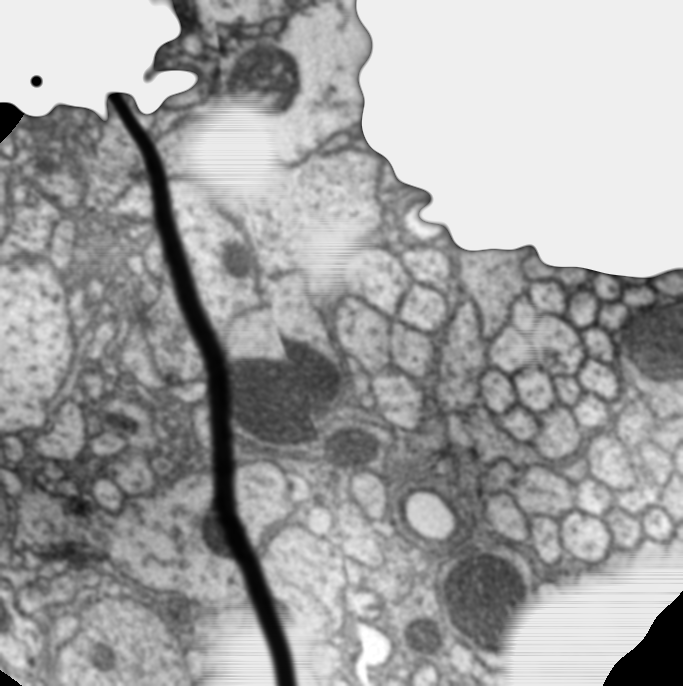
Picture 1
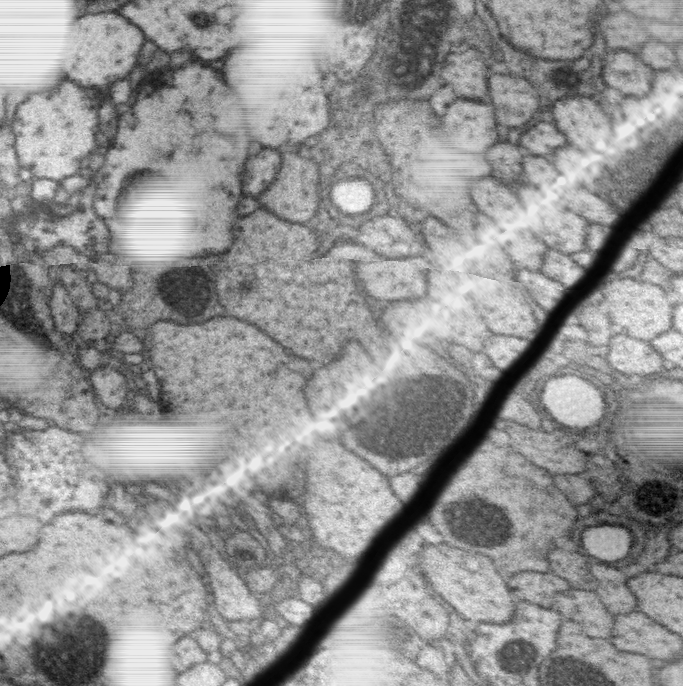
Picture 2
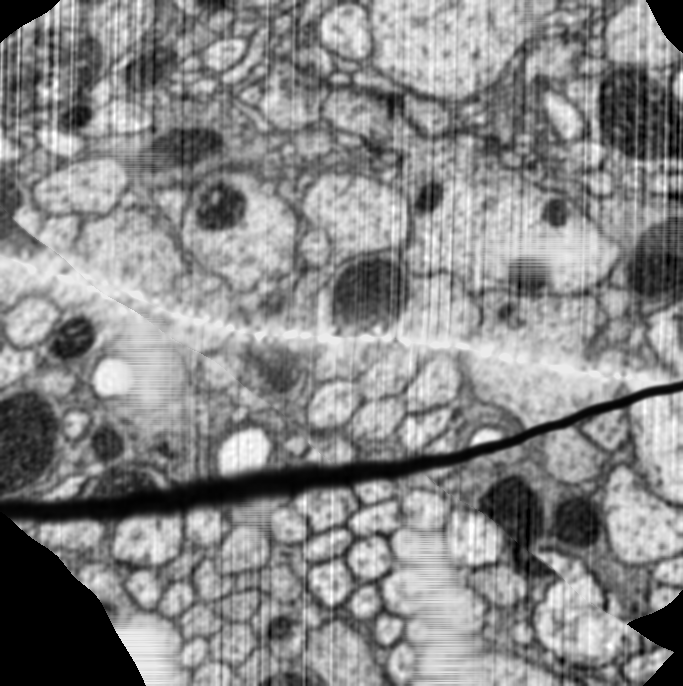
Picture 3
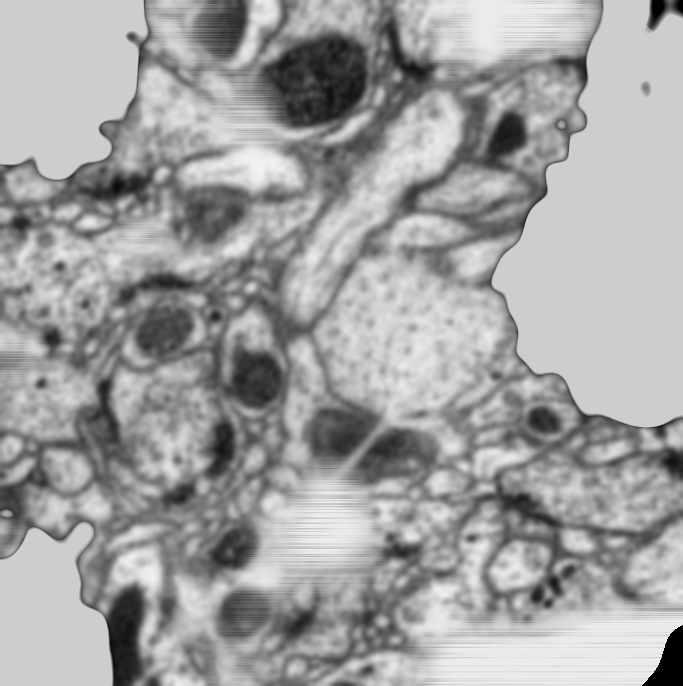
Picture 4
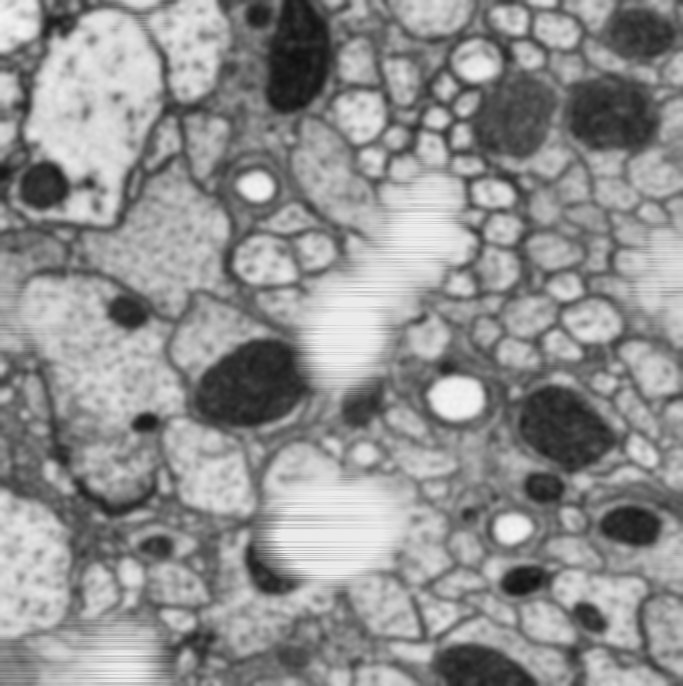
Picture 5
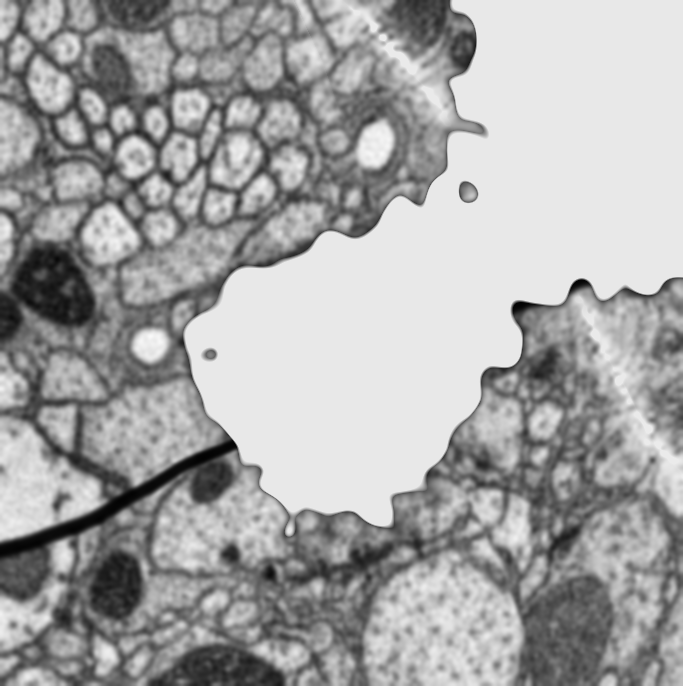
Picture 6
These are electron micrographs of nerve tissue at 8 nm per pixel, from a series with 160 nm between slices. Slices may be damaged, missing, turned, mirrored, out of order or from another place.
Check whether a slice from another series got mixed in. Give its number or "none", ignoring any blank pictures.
4

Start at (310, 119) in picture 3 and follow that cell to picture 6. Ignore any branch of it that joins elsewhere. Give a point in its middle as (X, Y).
(491, 426)

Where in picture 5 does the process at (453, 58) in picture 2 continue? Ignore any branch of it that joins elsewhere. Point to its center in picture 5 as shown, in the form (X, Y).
(357, 60)

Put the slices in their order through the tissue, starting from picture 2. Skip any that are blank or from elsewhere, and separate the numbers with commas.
2, 1, 5, 6, 3

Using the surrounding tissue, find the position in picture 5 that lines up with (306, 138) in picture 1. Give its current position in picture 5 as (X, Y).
(113, 206)

